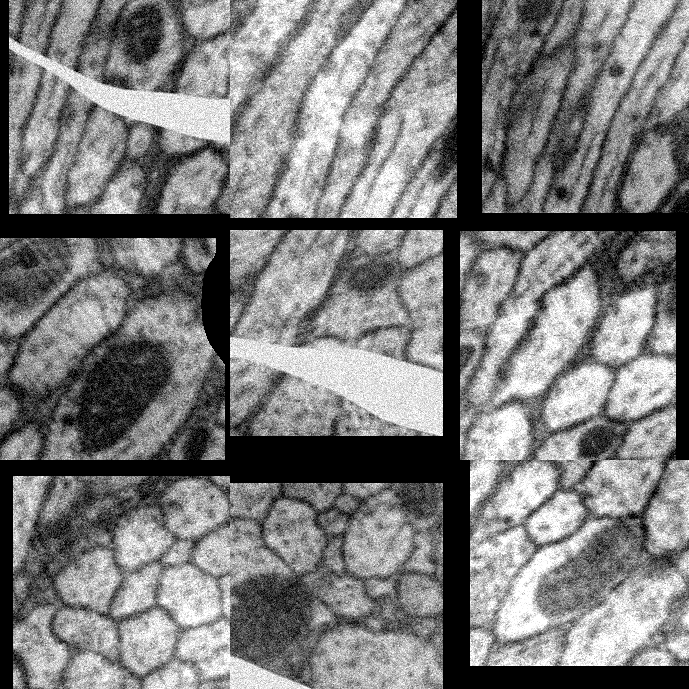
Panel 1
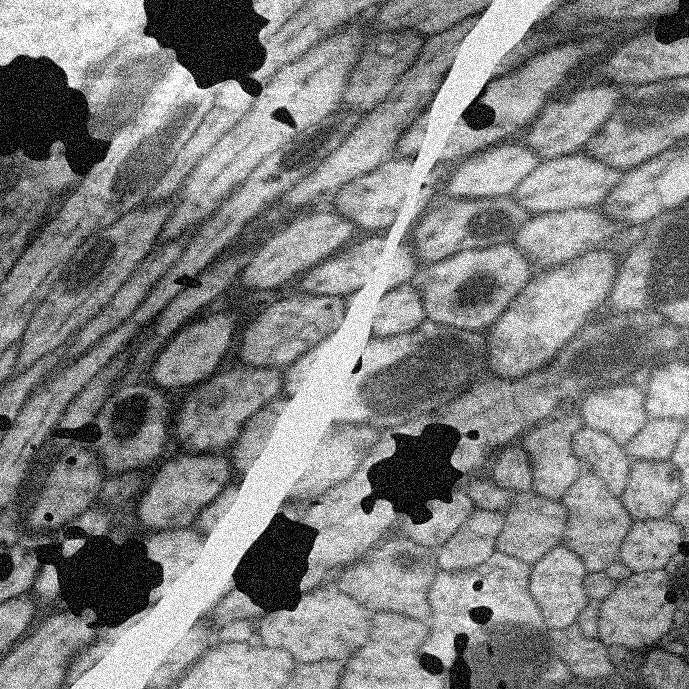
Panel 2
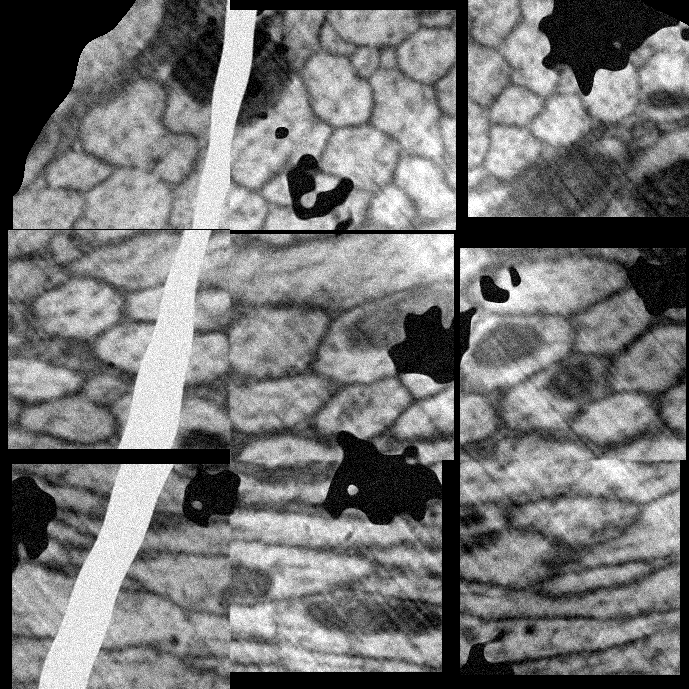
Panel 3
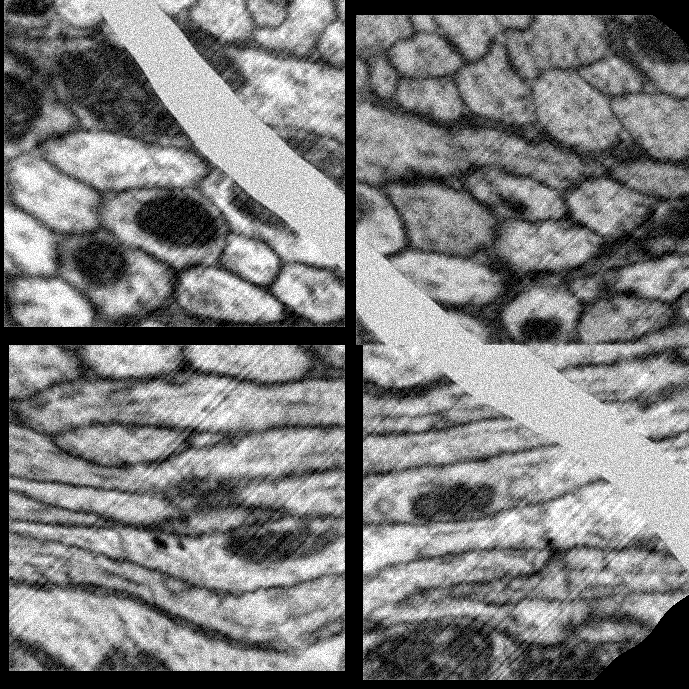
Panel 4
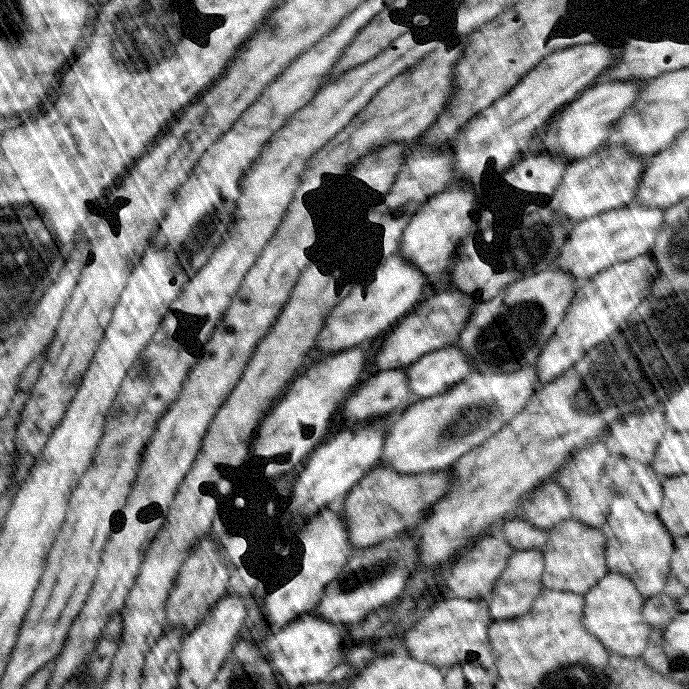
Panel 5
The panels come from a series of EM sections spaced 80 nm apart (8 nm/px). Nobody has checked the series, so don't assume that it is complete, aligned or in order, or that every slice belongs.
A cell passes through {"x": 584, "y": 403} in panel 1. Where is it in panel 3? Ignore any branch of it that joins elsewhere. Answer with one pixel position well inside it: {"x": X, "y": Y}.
{"x": 617, "y": 417}

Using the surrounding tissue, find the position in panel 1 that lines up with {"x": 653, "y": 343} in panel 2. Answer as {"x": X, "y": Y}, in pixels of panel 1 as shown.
{"x": 117, "y": 498}

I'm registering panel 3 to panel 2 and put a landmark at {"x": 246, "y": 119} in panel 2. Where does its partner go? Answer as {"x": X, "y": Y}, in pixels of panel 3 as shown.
{"x": 464, "y": 579}

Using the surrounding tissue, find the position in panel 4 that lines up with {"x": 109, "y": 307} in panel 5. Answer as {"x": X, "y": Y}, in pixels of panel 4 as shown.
{"x": 394, "y": 569}

